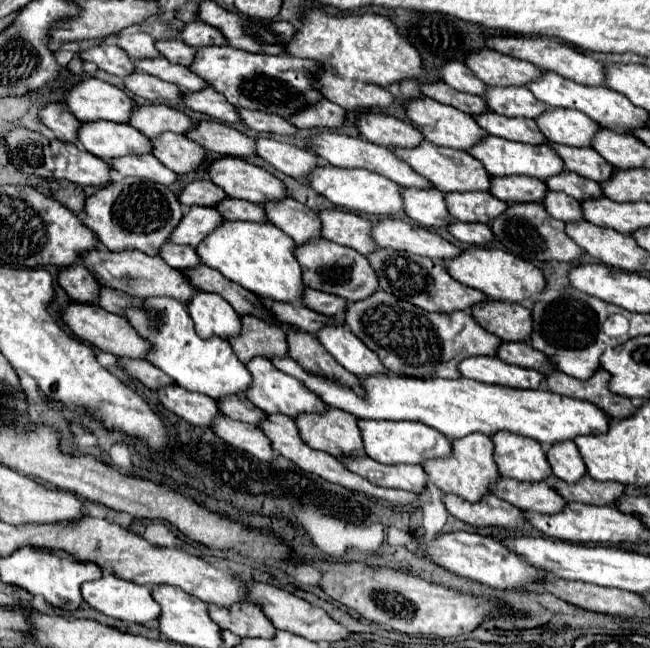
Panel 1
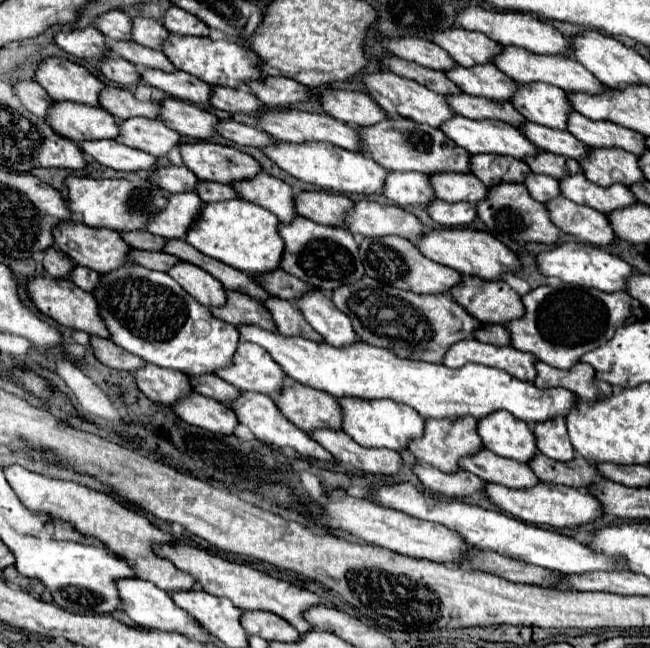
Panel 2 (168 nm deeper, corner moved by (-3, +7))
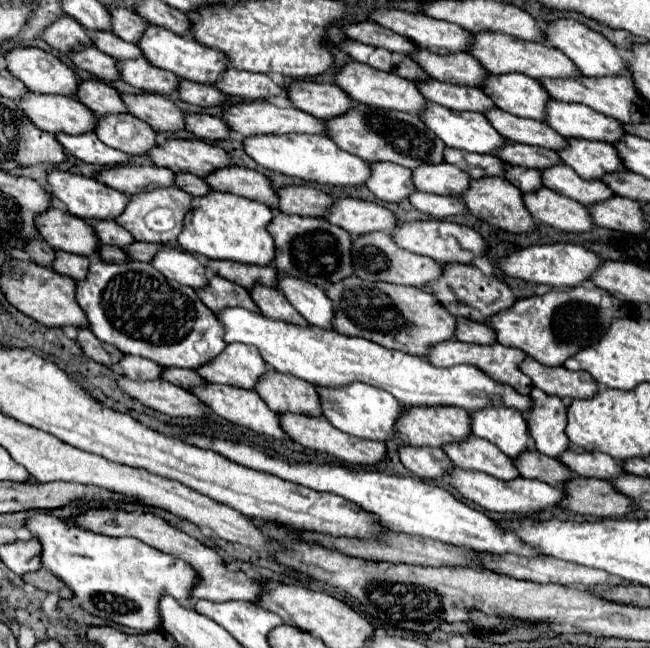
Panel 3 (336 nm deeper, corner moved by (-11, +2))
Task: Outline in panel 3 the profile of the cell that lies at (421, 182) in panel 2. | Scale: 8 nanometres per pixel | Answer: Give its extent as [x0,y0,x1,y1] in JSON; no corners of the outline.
[365,162,415,202]

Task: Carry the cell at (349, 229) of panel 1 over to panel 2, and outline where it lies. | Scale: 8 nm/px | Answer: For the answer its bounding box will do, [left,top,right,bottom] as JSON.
[295,191,355,227]

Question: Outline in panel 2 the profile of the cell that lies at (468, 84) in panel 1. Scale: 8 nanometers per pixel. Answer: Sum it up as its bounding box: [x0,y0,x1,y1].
[383,39,455,71]

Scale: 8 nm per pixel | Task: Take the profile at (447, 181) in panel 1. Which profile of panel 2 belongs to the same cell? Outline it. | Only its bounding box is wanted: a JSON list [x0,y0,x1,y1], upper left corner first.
[359,117,471,175]

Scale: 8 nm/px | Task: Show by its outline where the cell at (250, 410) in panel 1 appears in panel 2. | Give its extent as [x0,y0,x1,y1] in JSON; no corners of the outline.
[191,375,239,405]

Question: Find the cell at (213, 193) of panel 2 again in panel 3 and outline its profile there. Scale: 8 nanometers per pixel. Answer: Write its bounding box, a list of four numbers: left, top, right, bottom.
[175,172,211,196]

